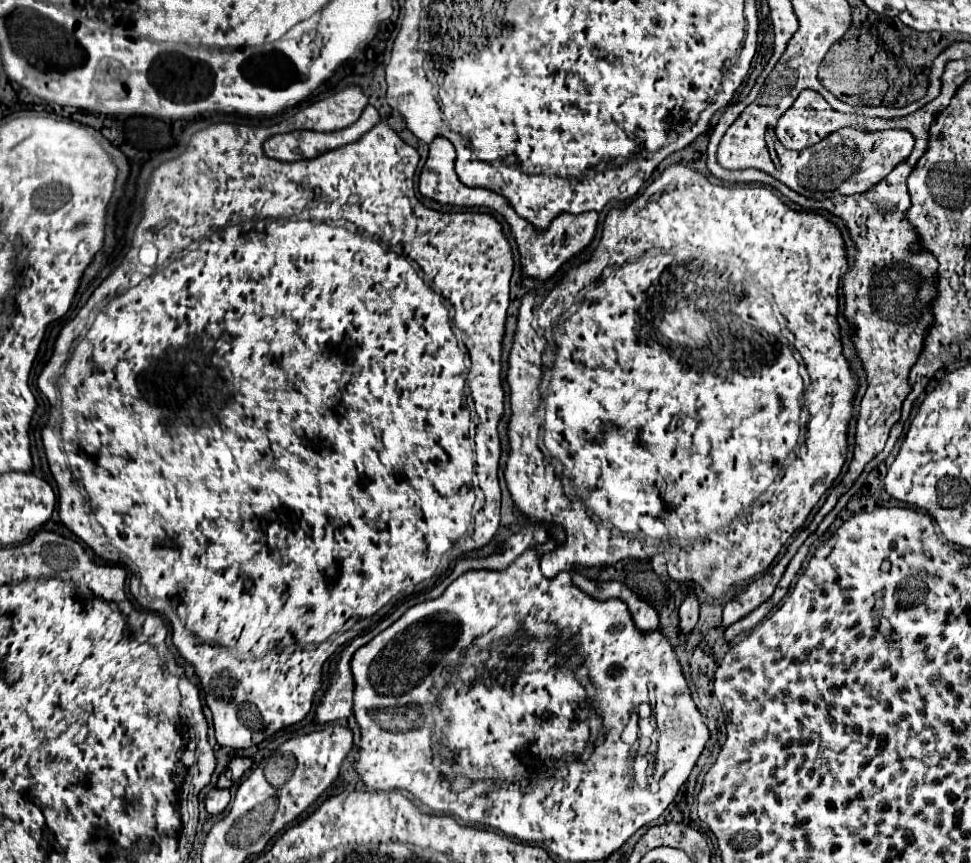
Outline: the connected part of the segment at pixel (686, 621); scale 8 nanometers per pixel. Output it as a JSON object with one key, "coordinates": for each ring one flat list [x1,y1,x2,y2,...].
{"coordinates":[[694,594,686,596,680,606,680,630,684,634,690,634,698,622,698,600]]}

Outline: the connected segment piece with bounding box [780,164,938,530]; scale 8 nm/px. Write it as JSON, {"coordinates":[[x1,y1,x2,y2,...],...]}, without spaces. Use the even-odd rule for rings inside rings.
{"coordinates":[[898,164,890,176,876,184,870,192,852,196,832,196,830,200,812,200,794,192,792,188,780,190,790,202,804,208,824,208,844,218,852,240,858,246,856,264,844,274,844,298,846,298,846,320,852,324,852,340,860,350,862,364,868,374,868,388,860,402,854,458,842,482,832,488,822,508,812,520,814,530,822,518,836,506,838,498,850,490,854,480,862,474,864,466,882,452,890,428,900,418,900,406,910,392,908,372,918,360,922,350,922,336,932,324,930,302,936,290,936,268,938,264,930,254,910,254,908,246,916,240,910,224,904,220,904,210,910,206,906,178,914,166],[866,246,882,246,882,250,866,250]]}

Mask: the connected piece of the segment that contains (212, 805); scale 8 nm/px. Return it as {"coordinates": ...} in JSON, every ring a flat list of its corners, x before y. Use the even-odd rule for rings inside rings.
{"coordinates":[[212,788,212,790,206,794,206,800,204,800,206,810,208,810,210,814,220,814,220,812,224,812,224,808,228,806,228,802,230,802,230,792,228,792,228,790,220,790,220,788]]}

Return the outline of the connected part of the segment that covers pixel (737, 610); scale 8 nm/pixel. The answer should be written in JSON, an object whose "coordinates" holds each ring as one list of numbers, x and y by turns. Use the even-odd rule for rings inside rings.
{"coordinates":[[786,554,786,556,772,568,772,572,770,572,772,578,770,578,768,582,752,582,752,584,746,588,746,592,742,592,736,600,732,600,732,602,728,602,728,604,724,606,722,628,728,628,728,626,732,626,734,622,738,622,740,618,748,616,752,610,756,610,762,602,766,602,766,600,772,596,772,592,776,590,776,586,778,586,778,582,780,582,780,578,782,578,782,574,784,574,784,570,786,570,790,558,792,558,792,556]]}

